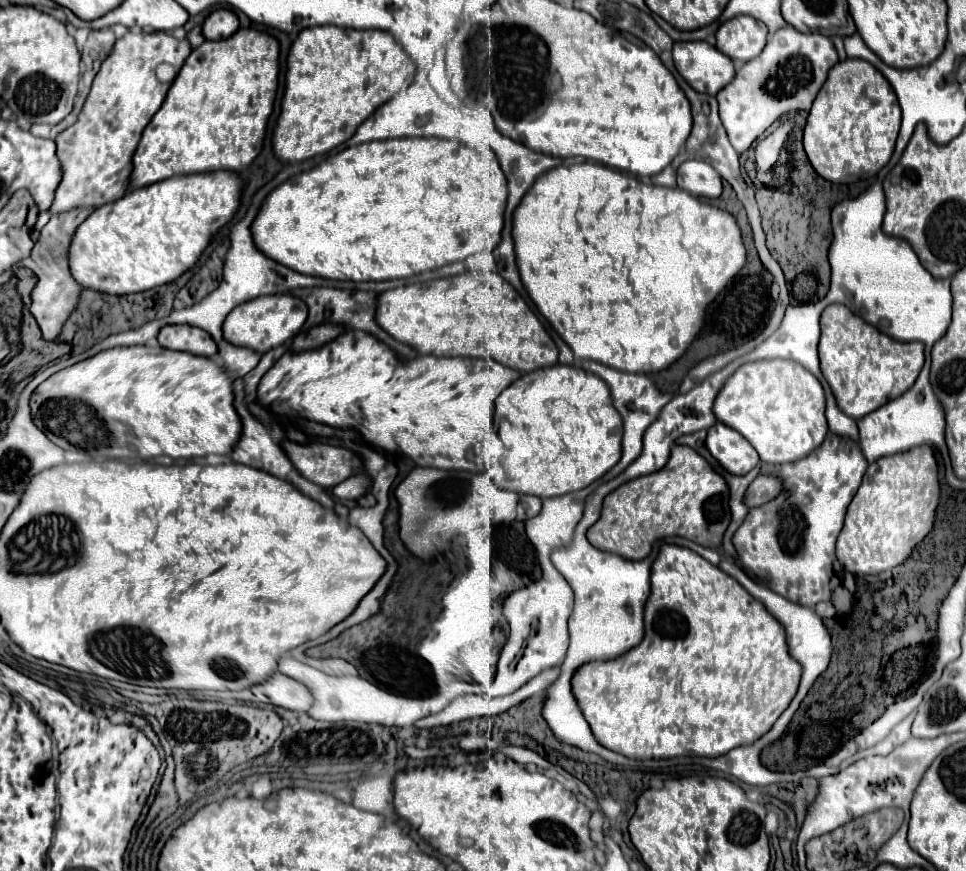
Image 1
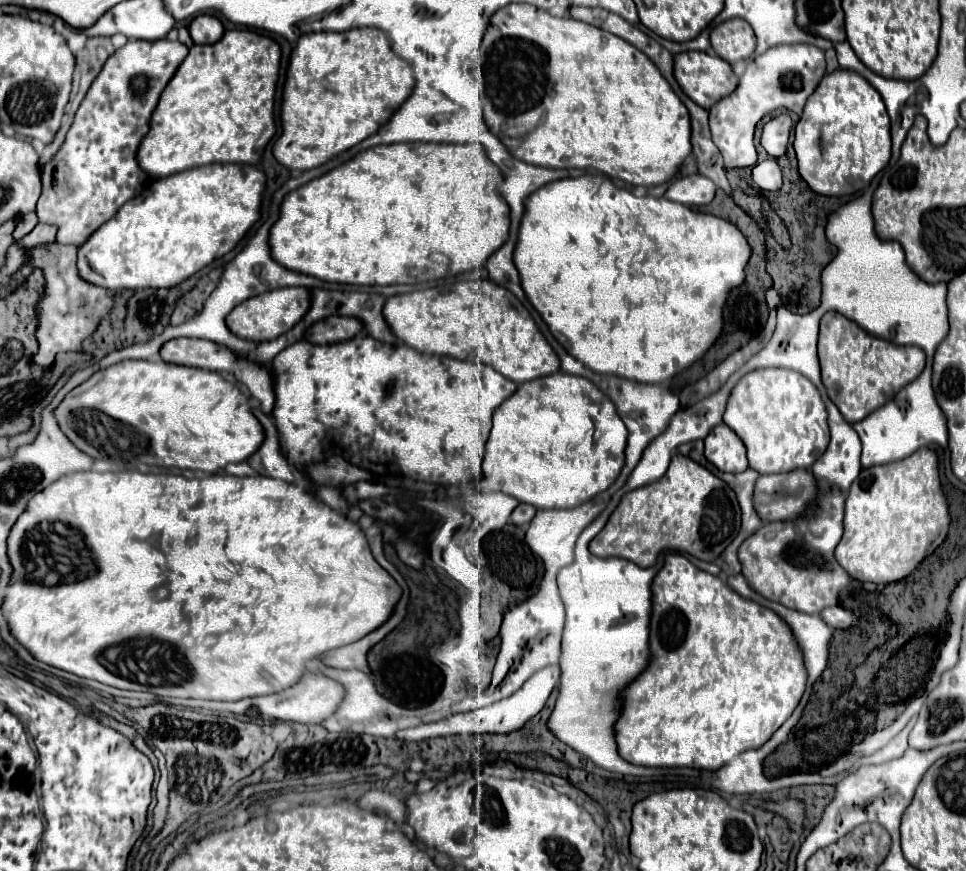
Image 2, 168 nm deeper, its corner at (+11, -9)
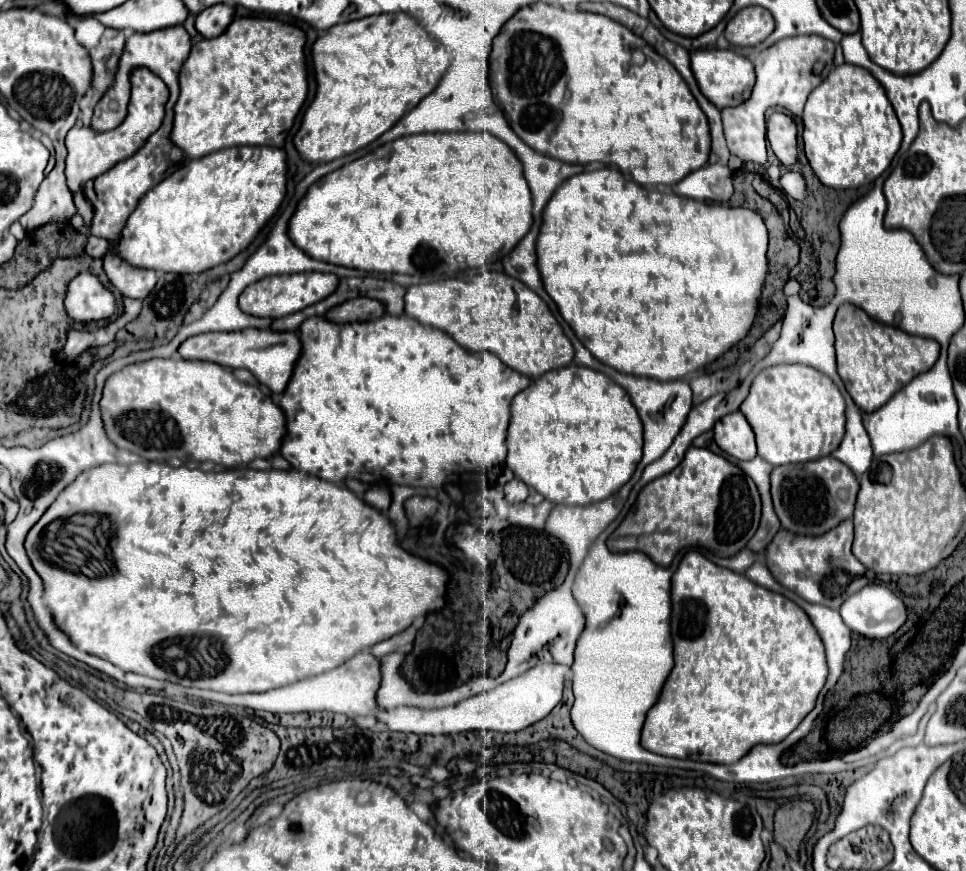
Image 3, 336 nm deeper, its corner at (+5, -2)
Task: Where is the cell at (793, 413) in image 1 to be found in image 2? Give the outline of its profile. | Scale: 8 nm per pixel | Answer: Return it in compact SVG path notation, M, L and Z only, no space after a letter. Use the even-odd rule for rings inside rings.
M756 369L732 389L724 423L744 441L750 467L764 475L810 469L830 441L826 417L820 391L810 379L790 369Z

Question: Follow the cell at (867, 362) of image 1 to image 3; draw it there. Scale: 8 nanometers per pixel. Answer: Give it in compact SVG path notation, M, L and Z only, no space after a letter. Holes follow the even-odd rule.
M842 304L838 308L834 318L834 336L838 374L854 404L864 412L874 412L884 406L914 376L930 370L940 354L936 340L912 336L894 326L876 322L854 304Z

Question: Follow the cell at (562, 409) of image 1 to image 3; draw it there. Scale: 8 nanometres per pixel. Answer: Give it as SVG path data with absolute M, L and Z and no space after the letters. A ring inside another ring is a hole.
M570 364L550 370L532 380L524 392L518 392L510 408L510 426L506 438L506 466L518 480L534 488L552 504L584 506L608 498L626 484L642 458L642 422L628 394L608 376Z

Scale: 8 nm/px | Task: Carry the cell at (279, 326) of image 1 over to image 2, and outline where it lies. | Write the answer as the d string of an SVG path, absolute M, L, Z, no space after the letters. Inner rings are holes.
M286 287L286 289L274 289L274 291L266 291L260 293L252 299L242 301L240 305L236 305L230 315L228 315L228 327L230 331L234 331L234 335L242 337L242 339L250 339L254 343L262 343L262 341L270 341L276 339L278 335L286 333L288 329L292 329L310 309L310 289L306 287Z

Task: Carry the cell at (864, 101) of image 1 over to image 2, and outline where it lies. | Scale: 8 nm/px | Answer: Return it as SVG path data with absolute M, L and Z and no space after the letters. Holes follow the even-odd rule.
M836 69L808 97L796 125L794 149L798 171L812 191L826 197L854 195L890 161L890 121L878 91L858 73Z

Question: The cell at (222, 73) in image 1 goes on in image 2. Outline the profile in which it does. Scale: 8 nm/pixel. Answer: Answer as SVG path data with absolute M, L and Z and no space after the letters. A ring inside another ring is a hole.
M248 29L224 31L222 39L212 45L192 45L188 57L166 85L152 115L150 133L140 143L140 167L158 179L210 163L258 163L266 145L276 135L274 103L280 57L280 45L274 39Z

